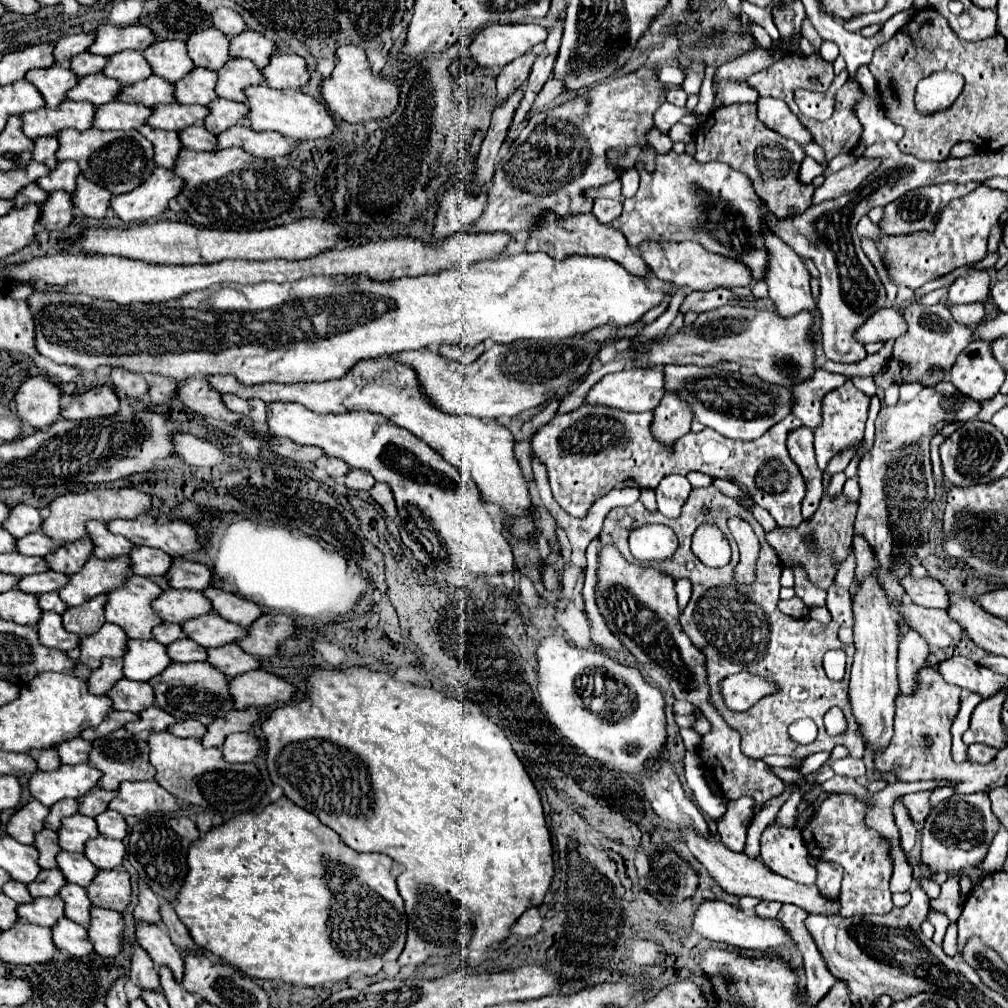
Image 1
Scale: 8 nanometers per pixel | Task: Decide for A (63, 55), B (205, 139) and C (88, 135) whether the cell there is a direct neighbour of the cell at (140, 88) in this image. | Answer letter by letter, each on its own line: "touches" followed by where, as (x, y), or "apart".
A: apart
B: apart
C: apart

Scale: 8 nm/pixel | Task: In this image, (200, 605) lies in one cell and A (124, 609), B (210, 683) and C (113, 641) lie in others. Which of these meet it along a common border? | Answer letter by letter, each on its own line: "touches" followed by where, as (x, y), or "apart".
A: touches (153, 608)
B: apart
C: apart

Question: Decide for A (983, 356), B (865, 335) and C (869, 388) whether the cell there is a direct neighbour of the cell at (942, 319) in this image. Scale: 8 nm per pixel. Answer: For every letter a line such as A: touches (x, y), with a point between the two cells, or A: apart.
A: touches (956, 359)
B: touches (907, 327)
C: touches (875, 384)

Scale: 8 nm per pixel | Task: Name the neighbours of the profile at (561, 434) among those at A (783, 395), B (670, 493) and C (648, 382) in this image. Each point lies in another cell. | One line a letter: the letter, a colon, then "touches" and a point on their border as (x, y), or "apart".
A: touches (742, 439)
B: touches (668, 475)
C: touches (616, 408)

